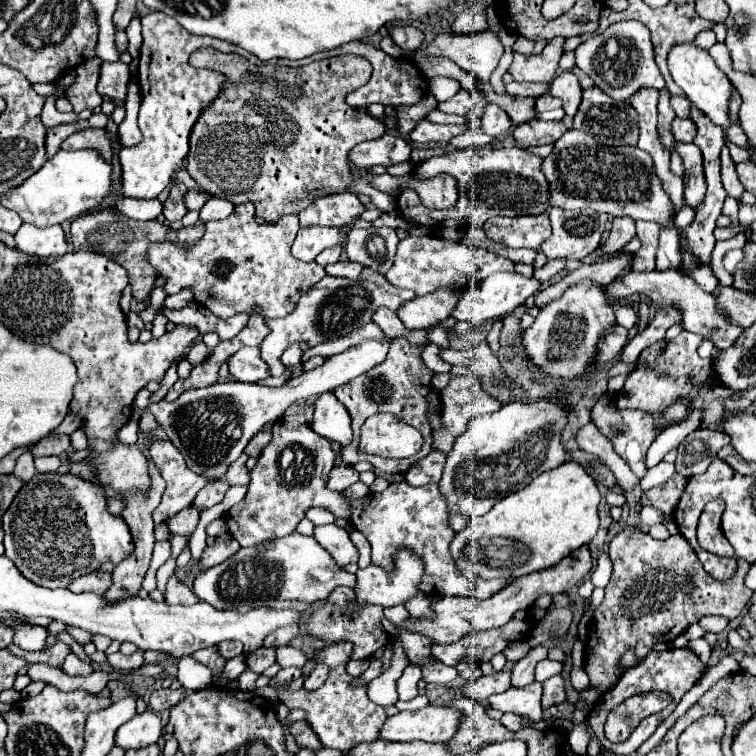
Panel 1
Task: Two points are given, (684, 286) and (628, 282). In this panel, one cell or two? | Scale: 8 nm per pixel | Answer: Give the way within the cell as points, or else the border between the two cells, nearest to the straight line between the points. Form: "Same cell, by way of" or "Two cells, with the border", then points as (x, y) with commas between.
Same cell, by way of (656, 281)

